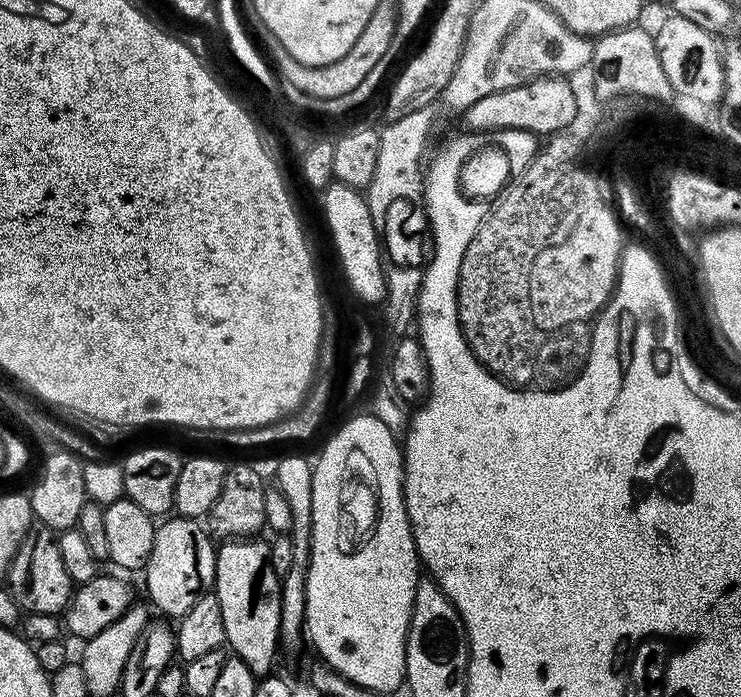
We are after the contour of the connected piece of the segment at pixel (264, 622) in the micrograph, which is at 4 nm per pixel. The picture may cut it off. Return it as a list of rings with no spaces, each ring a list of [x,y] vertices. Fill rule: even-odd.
[[[245,538],[221,543],[216,550],[216,583],[214,594],[222,606],[222,622],[226,626],[226,644],[233,648],[235,659],[246,662],[257,678],[273,671],[276,652],[280,648],[282,580],[271,565],[271,550],[260,538]]]

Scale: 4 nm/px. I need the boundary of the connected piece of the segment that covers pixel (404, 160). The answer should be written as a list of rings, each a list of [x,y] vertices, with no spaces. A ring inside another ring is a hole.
[[[422,107],[398,119],[388,122],[380,133],[375,174],[367,186],[366,199],[372,214],[375,230],[381,242],[388,243],[396,260],[416,262],[422,234],[428,227],[427,209],[424,207],[424,170],[420,158],[424,154],[428,136],[436,120],[436,108]]]

